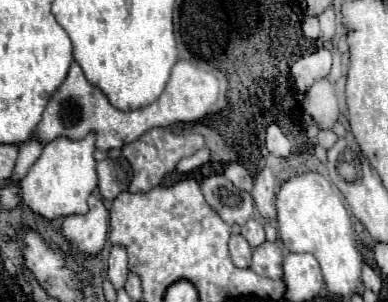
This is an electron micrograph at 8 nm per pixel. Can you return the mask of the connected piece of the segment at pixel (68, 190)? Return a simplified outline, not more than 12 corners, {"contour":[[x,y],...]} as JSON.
{"contour":[[95,134],[57,138],[21,180],[47,220],[87,212]]}

